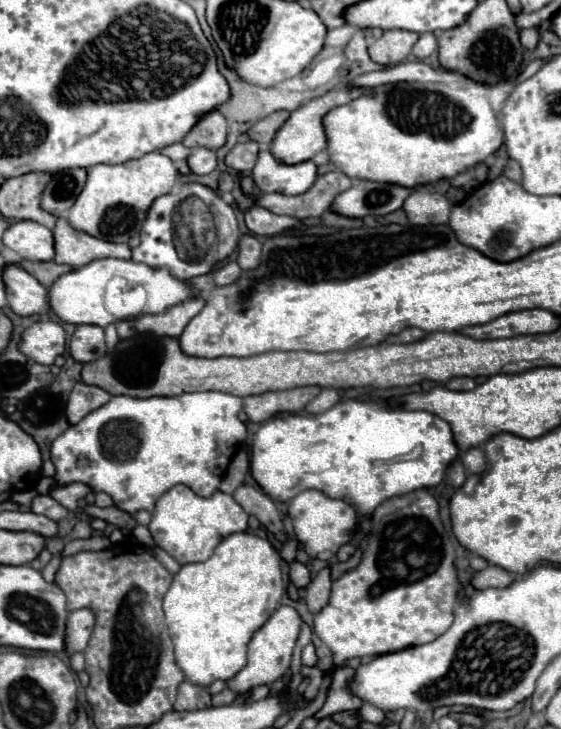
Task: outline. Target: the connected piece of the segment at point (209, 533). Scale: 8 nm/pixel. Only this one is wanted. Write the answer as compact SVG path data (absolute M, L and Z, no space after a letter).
M184 484L170 488L158 498L158 504L152 512L152 522L148 524L156 546L166 550L180 564L208 560L222 538L234 532L244 532L246 526L248 514L230 494L218 490L210 498L200 498Z

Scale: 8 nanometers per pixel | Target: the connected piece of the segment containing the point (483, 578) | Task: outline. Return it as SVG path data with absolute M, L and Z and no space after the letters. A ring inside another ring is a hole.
M486 566L484 570L476 572L472 576L472 586L476 590L486 590L486 588L506 588L514 582L514 576L508 574L506 570L498 566Z

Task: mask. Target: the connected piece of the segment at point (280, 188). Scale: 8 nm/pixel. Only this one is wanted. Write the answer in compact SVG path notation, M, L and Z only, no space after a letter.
M270 150L258 152L258 162L252 170L252 178L260 192L278 194L302 194L316 180L316 164L312 160L300 164L284 164L272 156Z

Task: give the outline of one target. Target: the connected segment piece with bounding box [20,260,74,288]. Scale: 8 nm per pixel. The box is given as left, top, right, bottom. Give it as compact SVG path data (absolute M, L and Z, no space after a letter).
M22 260L20 266L24 270L28 270L46 288L50 288L62 274L74 270L74 268L66 266L66 264L56 264L56 262L28 262L28 260Z

